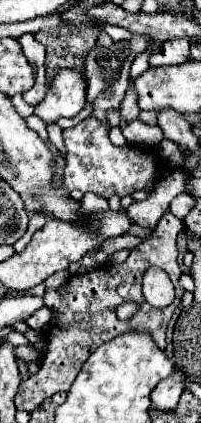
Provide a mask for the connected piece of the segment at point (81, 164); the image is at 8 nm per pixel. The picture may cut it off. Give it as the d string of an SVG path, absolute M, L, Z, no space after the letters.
M94 116L82 120L80 124L64 130L64 144L66 144L66 168L64 168L64 186L68 190L82 190L94 192L104 198L110 196L128 196L136 190L152 192L158 178L162 176L162 160L158 152L142 146L114 146L108 138L108 126L96 120Z

